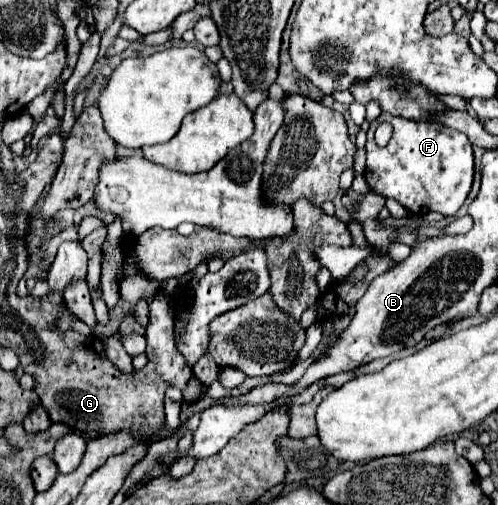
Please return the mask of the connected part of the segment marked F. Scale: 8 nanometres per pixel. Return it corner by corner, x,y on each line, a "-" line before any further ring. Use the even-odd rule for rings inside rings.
381,114
371,122
367,130
367,168
365,178
373,192
383,198
393,198
413,214
439,212
443,216
455,214
473,182
473,150
463,132
451,130
435,122
411,122
391,114
-
379,122
393,124
393,136
385,148
379,148
373,140

